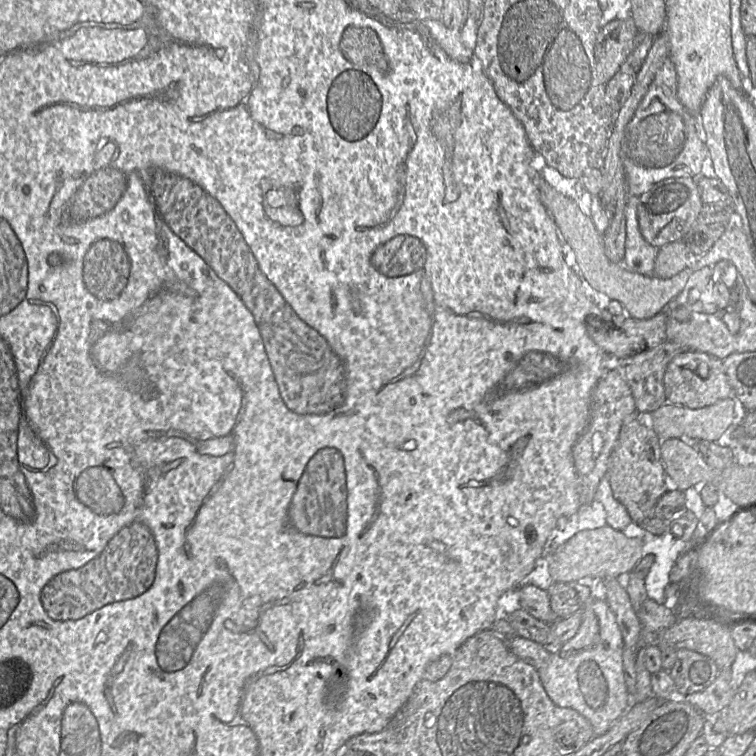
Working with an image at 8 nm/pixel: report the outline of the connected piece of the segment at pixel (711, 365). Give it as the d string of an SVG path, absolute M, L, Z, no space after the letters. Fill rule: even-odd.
M687 351L675 356L666 367L663 384L667 402L690 409L710 406L733 396L722 360L702 352Z

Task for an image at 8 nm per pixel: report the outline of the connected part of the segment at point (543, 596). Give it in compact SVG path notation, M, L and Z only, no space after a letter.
M523 582L516 589L519 592L520 607L523 610L549 625L558 620L551 609L550 598L546 590Z

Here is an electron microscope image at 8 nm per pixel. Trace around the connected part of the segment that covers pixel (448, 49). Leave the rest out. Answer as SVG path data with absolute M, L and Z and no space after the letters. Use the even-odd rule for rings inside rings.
M423 20L432 38L453 60L459 63L469 63L474 51L464 46L460 30L446 27L441 20Z

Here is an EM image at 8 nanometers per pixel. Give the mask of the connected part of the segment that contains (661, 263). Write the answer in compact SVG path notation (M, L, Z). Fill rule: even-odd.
M675 241L659 248L653 269L653 276L660 279L668 279L679 274L686 267L696 263L700 256L695 256L682 241Z

